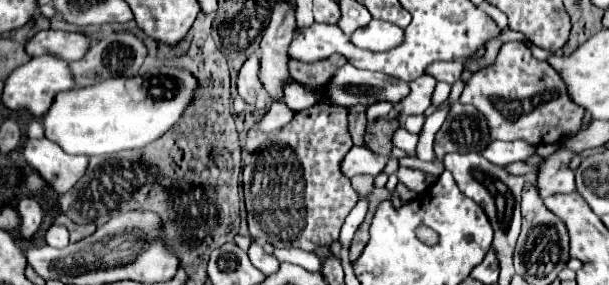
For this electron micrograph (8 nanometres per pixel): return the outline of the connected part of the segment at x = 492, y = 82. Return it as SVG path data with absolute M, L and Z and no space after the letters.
M505 42L499 50L499 56L493 66L479 70L467 84L459 98L461 104L473 104L485 120L489 122L489 136L497 140L527 140L533 146L541 144L557 144L565 136L575 134L581 128L581 118L585 114L583 108L571 102L567 96L565 84L559 78L559 74L549 66L547 60L537 60L531 54L531 48L523 42Z

